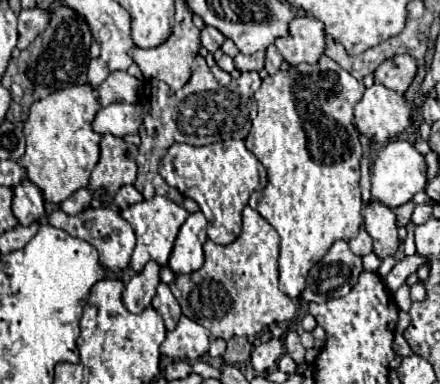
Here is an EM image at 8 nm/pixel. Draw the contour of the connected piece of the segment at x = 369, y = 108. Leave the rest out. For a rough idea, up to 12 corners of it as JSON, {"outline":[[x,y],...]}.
{"outline":[[380,83],[354,105],[354,125],[386,143],[410,127],[404,97]]}

